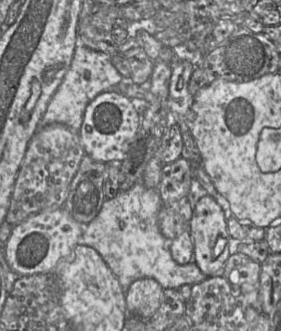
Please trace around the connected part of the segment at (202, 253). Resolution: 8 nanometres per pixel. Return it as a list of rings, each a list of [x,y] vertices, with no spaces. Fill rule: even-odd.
[[[210,195],[202,197],[193,209],[190,234],[194,244],[193,262],[207,277],[222,276],[237,243],[229,236],[225,214]]]

